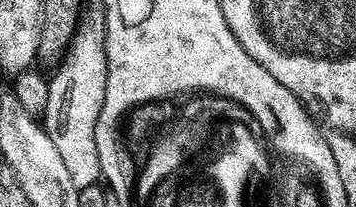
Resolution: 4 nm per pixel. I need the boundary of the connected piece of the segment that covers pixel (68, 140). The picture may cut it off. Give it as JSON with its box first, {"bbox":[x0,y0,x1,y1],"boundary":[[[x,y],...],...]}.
{"bbox":[44,20,106,190],"boundary":[[[83,20],[65,52],[66,59],[49,78],[44,128],[52,139],[69,178],[78,190],[99,184],[100,159],[96,156],[96,118],[104,101],[106,31],[101,20]]]}

